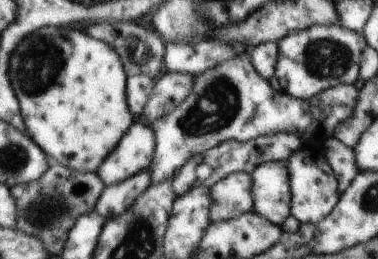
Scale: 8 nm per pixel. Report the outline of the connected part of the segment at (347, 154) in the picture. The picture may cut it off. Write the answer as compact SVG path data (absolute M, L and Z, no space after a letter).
M331 136L325 141L324 147L326 158L336 171L341 189L347 190L361 171L356 163L354 149L349 148L335 136Z

